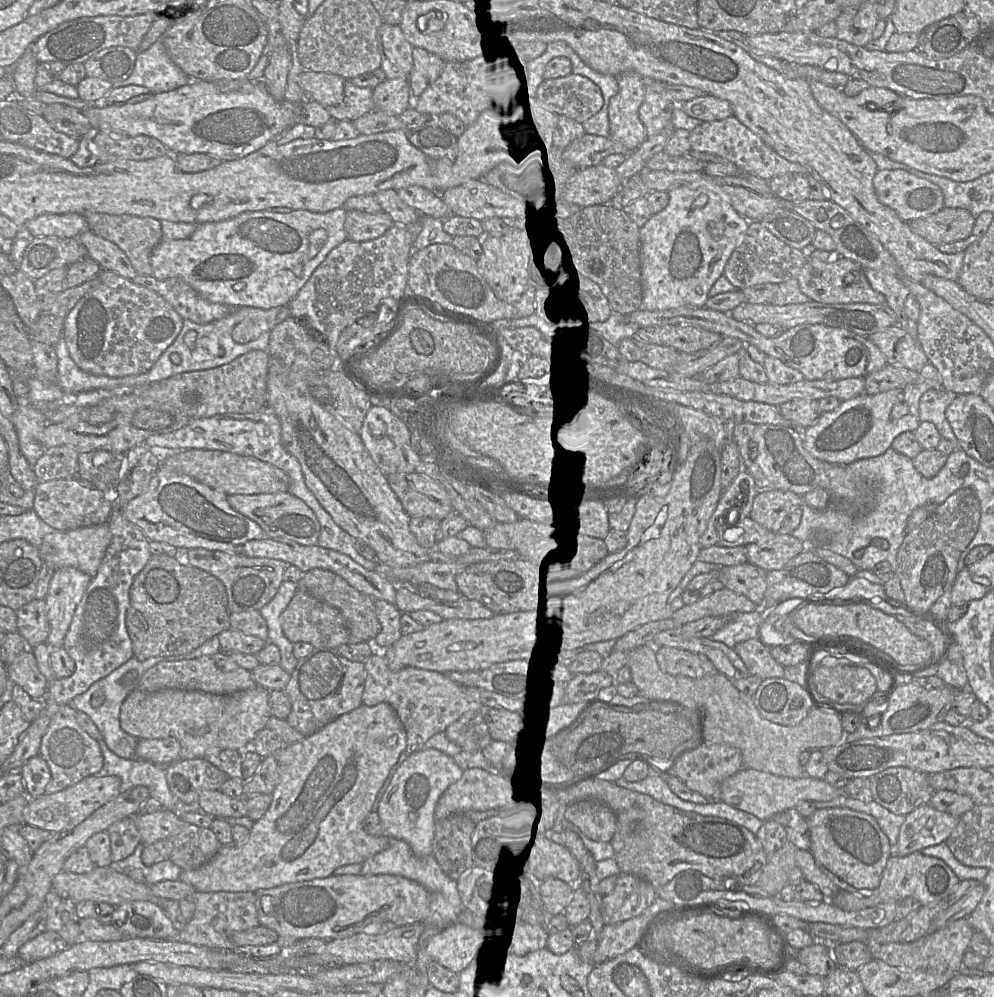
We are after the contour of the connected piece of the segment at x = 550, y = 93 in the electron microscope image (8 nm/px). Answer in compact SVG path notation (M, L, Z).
M570 74L543 82L536 100L556 117L566 117L579 124L598 113L603 107L603 95L589 79Z

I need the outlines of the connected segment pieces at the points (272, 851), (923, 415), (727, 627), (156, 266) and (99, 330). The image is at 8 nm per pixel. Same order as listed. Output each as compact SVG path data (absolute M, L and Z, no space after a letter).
M381 702L374 706L362 704L358 708L345 713L314 734L305 737L303 740L284 745L275 753L279 766L280 782L272 793L271 804L266 813L254 822L250 829L248 839L242 845L222 846L217 854L205 865L195 870L182 870L179 880L192 885L199 892L256 892L259 889L269 889L283 884L312 880L316 878L326 878L333 875L334 871L342 866L364 863L368 858L387 849L390 846L390 838L387 835L373 836L368 834L363 828L365 817L371 812L376 811L379 804L376 804L376 797L383 786L388 774L393 766L398 762L401 753L407 747L406 730L403 723L397 715L395 709L388 703Z
M932 388L922 394L919 401L920 422L931 422L944 439L949 440L955 449L960 448L958 440L946 419L945 411L956 394L943 388Z
M760 610L736 612L728 616L728 622L710 638L734 649L743 641L759 637Z
M343 208L325 213L303 209L287 212L265 210L244 212L226 220L198 224L193 234L186 239L162 239L157 244L150 255L152 275L158 280L179 277L208 301L234 308L248 306L272 309L284 306L299 293L331 250L347 239L345 218L346 211Z
M110 270L98 275L98 285L85 294L68 313L63 330L71 358L90 374L121 378L149 371L163 352L174 342L183 325L183 318L159 294Z

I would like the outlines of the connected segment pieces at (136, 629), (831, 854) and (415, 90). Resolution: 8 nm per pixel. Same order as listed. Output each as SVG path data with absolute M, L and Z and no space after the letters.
M153 555L133 580L126 612L126 628L132 643L133 655L140 661L151 657L189 653L222 631L231 628L226 589L218 578L189 565L181 557Z
M848 808L816 809L806 818L810 852L817 866L840 890L869 897L880 885L882 873L893 854L888 837L874 817Z
M413 47L413 61L408 79L415 100L440 76L446 61L420 47Z

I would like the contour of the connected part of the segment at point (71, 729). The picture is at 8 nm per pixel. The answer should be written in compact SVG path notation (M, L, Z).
M71 704L61 706L52 716L41 740L39 755L46 760L51 771L51 781L46 787L48 794L62 791L88 776L97 775L103 766L98 742L79 726L76 714Z

